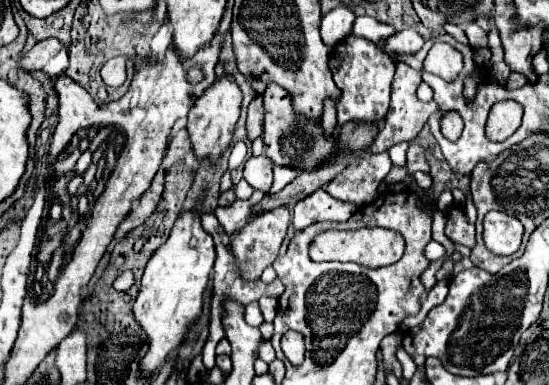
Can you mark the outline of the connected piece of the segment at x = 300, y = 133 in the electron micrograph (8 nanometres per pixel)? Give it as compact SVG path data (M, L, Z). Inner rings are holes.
M269 84L265 94L263 94L263 142L265 142L265 156L269 156L275 164L281 166L293 166L293 168L305 168L305 170L315 170L321 160L329 158L333 154L333 138L325 138L323 130L317 122L307 122L299 116L293 114L291 110L291 98L289 94L275 86Z

